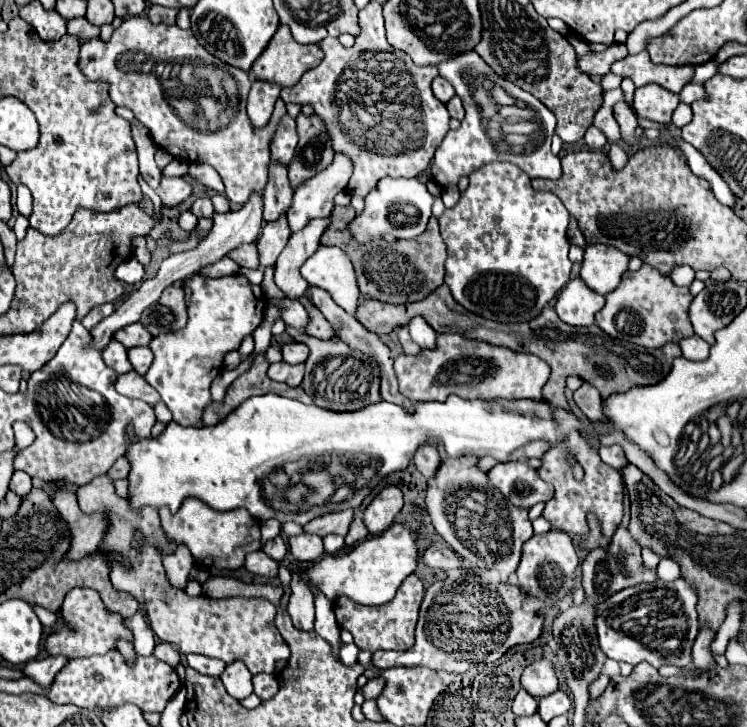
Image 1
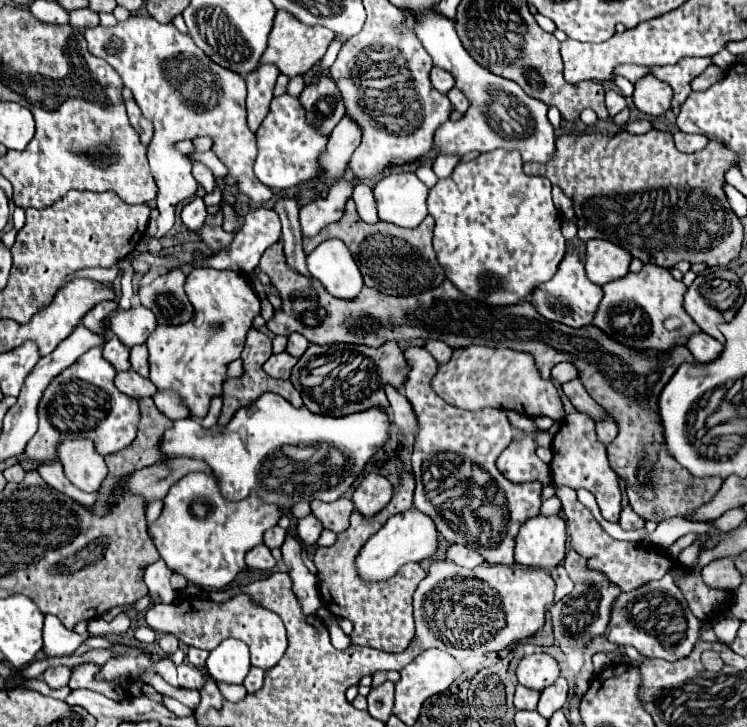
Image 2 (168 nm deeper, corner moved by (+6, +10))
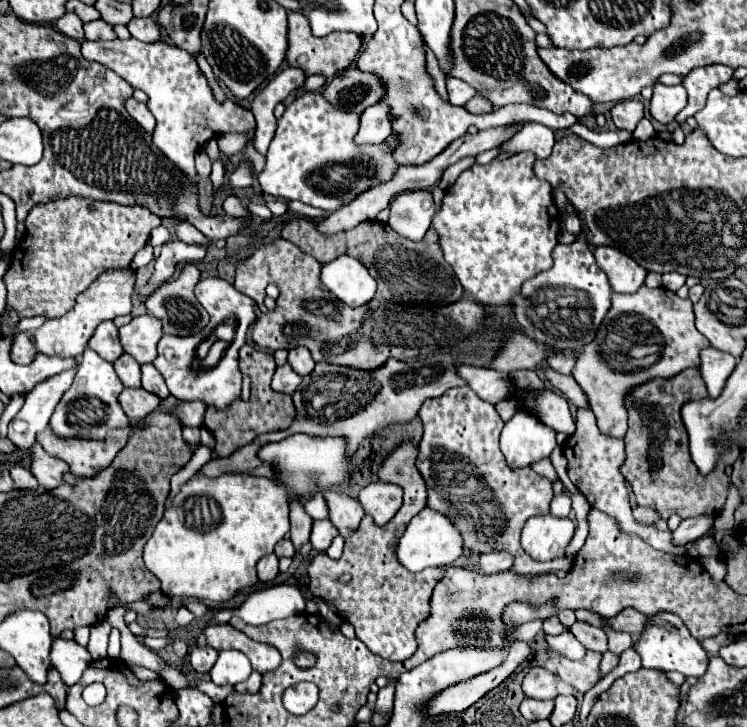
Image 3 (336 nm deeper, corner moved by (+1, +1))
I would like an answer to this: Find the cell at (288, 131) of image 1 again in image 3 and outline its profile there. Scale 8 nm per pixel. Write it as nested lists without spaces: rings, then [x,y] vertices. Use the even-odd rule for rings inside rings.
[[[303,93],[292,103],[287,105],[287,109],[282,117],[277,120],[277,129],[267,151],[267,165],[265,169],[257,175],[259,185],[265,193],[283,197],[283,199],[297,199],[313,207],[327,209],[329,213],[339,209],[339,205],[347,203],[361,191],[391,179],[391,175],[397,169],[397,163],[389,155],[389,151],[383,149],[383,145],[365,145],[357,147],[353,143],[353,135],[359,129],[359,115],[355,113],[345,113],[335,109],[331,103],[327,103],[319,93]],[[329,169],[329,171],[325,171]],[[353,169],[363,169],[363,173],[355,173]]]

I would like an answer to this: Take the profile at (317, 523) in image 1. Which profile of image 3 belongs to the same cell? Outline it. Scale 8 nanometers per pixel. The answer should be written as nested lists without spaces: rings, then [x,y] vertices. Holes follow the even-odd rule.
[[[327,491],[325,501],[329,507],[329,521],[337,527],[339,535],[343,539],[351,537],[357,531],[363,515],[365,515],[361,503],[357,499],[347,497],[341,491]]]

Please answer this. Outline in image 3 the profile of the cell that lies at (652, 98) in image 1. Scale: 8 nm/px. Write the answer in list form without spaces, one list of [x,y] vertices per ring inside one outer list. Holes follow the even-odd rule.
[[[655,85],[653,97],[649,101],[649,113],[663,125],[671,123],[675,115],[687,105],[687,93],[683,85],[667,87],[667,85]]]

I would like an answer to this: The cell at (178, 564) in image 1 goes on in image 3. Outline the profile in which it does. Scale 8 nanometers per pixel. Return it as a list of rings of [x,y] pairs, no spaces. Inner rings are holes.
[[[113,629],[109,635],[109,649],[107,649],[107,657],[111,659],[119,659],[121,653],[121,645],[119,645],[119,629]]]

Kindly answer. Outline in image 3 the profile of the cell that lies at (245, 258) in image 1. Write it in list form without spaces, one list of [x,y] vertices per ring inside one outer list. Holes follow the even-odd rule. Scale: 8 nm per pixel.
[[[179,223],[177,225],[177,237],[185,243],[193,243],[193,245],[211,245],[211,241],[207,237],[203,237],[203,233],[199,233],[199,229],[195,229],[191,223]]]

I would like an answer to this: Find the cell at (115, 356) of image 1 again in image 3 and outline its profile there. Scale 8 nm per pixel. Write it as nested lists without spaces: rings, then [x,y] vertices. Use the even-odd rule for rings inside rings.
[[[123,353],[113,365],[115,365],[115,371],[117,371],[117,375],[125,387],[141,387],[139,363],[131,355]]]

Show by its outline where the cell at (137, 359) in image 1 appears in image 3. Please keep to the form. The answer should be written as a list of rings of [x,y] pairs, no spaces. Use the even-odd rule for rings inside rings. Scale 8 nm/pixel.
[[[145,363],[145,365],[141,367],[141,373],[143,373],[143,377],[141,377],[143,389],[147,389],[149,393],[155,393],[155,395],[161,397],[161,399],[169,395],[169,389],[167,389],[161,373],[155,369],[153,363]]]

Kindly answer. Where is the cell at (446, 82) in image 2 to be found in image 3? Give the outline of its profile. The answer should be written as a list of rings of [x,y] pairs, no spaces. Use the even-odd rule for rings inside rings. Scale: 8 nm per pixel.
[[[447,75],[447,95],[449,95],[451,105],[465,105],[475,93],[477,91],[469,83]]]

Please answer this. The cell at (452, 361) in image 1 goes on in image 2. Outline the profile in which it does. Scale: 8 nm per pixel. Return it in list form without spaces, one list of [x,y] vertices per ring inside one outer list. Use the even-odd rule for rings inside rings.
[[[470,346],[454,350],[452,360],[442,364],[432,380],[440,398],[462,410],[502,408],[516,410],[526,416],[550,416],[554,422],[564,420],[564,406],[552,380],[542,380],[532,356],[514,350],[492,350],[486,346]]]

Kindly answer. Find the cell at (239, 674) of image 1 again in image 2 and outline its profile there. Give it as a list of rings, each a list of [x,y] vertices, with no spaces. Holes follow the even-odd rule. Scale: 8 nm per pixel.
[[[226,638],[214,648],[206,660],[206,668],[214,680],[226,684],[242,684],[246,672],[250,670],[248,648],[240,640]]]

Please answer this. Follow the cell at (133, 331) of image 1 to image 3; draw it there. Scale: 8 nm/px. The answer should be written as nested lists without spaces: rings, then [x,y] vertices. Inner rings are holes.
[[[139,315],[131,323],[119,329],[119,339],[125,349],[137,363],[151,363],[157,357],[157,341],[163,337],[157,317]]]

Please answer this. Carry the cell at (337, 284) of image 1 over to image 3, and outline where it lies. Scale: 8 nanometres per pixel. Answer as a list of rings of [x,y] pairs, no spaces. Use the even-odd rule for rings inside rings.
[[[339,255],[337,259],[325,263],[321,267],[321,283],[349,307],[369,303],[377,287],[363,263],[349,255]]]

